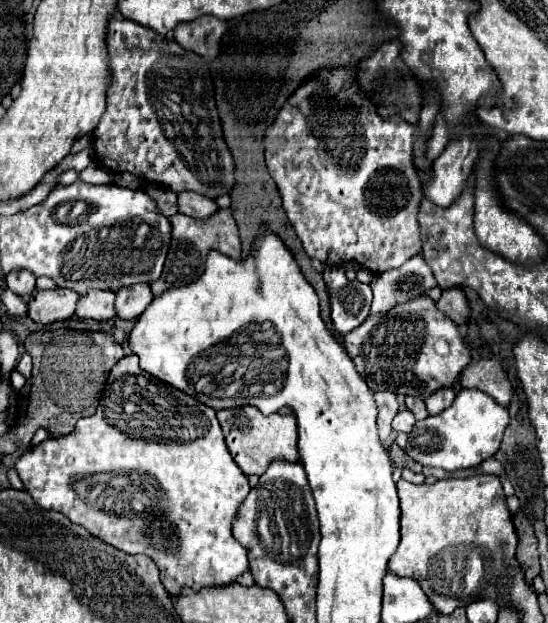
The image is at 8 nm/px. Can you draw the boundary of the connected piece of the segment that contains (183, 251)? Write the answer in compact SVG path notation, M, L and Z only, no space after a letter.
M218 210L208 220L196 220L196 218L190 218L178 212L170 216L170 222L172 222L172 244L170 244L170 252L168 252L162 276L152 284L154 298L160 296L168 288L176 288L176 286L194 282L200 276L200 272L204 272L204 262L210 250L218 250L224 256L240 260L240 252L242 252L240 236L238 236L238 228L236 228L236 222L230 210Z

